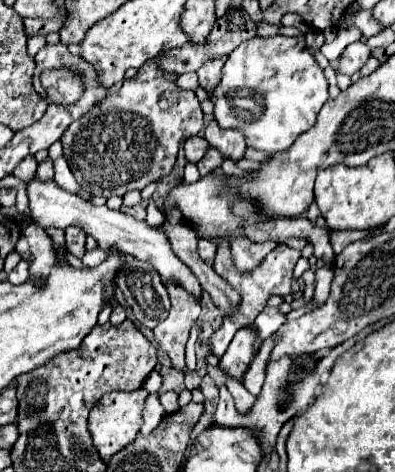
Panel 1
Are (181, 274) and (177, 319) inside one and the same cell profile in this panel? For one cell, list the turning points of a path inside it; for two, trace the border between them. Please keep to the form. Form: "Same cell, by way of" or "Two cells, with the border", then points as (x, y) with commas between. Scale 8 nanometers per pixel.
Two cells, with the border (163, 281), (168, 282), (169, 279), (174, 279), (175, 283), (179, 284), (179, 287), (191, 292), (191, 295), (194, 295), (195, 299), (199, 301)

